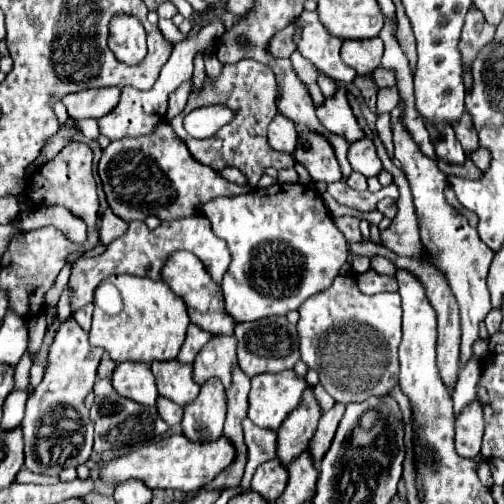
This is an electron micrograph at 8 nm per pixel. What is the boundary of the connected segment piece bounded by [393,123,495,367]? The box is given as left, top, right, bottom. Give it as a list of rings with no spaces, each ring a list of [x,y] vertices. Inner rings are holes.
[[[397,123],[393,127],[393,143],[395,143],[395,159],[401,163],[401,169],[411,185],[413,193],[413,205],[419,219],[421,229],[421,241],[427,247],[427,251],[433,253],[433,263],[437,269],[445,275],[449,287],[453,289],[453,295],[459,303],[461,313],[461,367],[469,361],[471,345],[475,339],[479,339],[479,323],[485,319],[485,315],[491,311],[489,291],[487,291],[487,271],[489,263],[493,259],[493,253],[477,235],[477,229],[473,229],[465,215],[461,215],[455,207],[451,207],[445,201],[443,189],[447,187],[447,175],[441,173],[437,167],[437,161],[427,159],[411,135]]]

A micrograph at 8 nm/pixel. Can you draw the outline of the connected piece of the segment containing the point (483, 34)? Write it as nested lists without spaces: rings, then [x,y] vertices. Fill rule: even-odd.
[[[471,5],[469,13],[465,15],[465,25],[461,29],[461,59],[463,59],[463,85],[469,93],[473,89],[473,75],[471,75],[471,63],[473,57],[477,57],[479,49],[483,49],[493,39],[495,27],[489,25],[483,17],[483,13]]]

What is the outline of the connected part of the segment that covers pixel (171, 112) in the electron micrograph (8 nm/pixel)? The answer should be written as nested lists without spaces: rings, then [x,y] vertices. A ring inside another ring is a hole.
[[[183,83],[179,89],[175,89],[175,91],[169,95],[167,119],[173,119],[175,115],[181,113],[181,109],[183,109],[185,103],[187,103],[187,97],[189,97],[189,83]]]

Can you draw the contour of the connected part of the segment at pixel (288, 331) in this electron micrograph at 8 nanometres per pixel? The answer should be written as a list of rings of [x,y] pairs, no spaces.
[[[265,317],[253,323],[237,323],[235,337],[239,341],[237,345],[239,367],[249,377],[265,373],[265,371],[279,373],[279,371],[291,369],[299,361],[299,335],[295,325],[291,325],[285,317]]]

